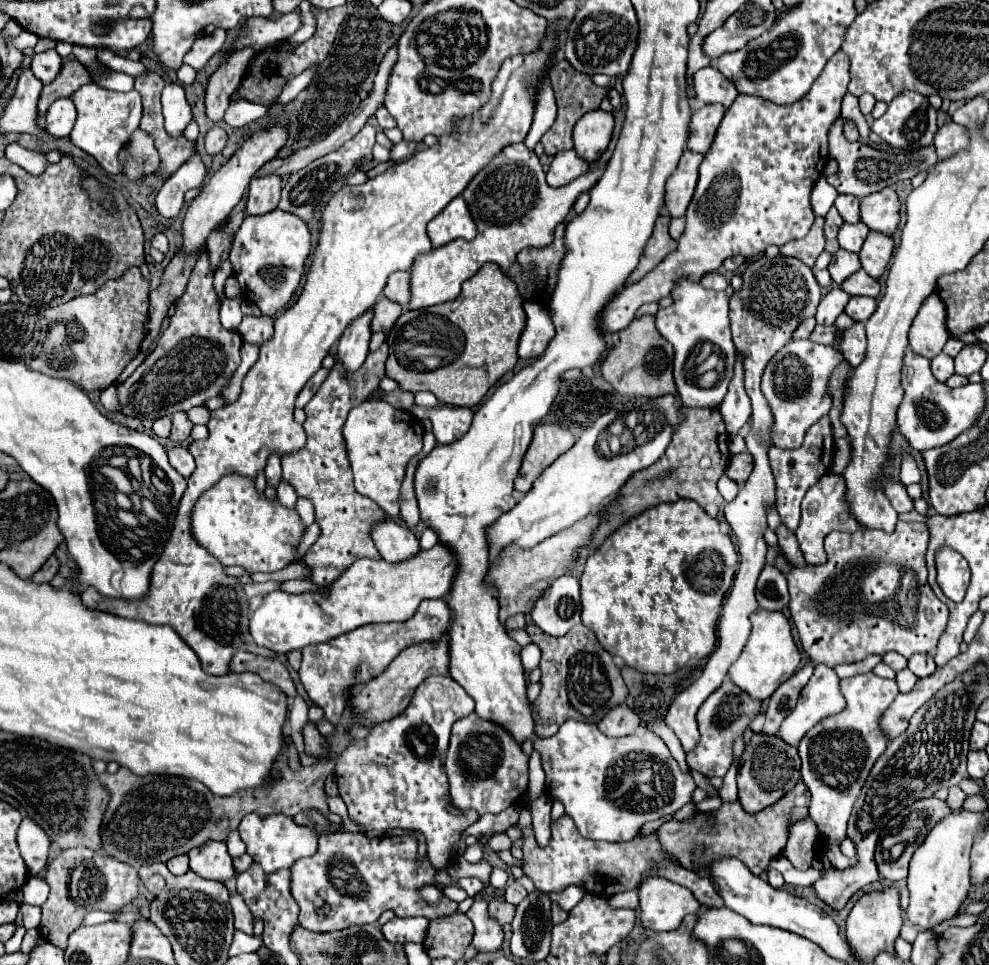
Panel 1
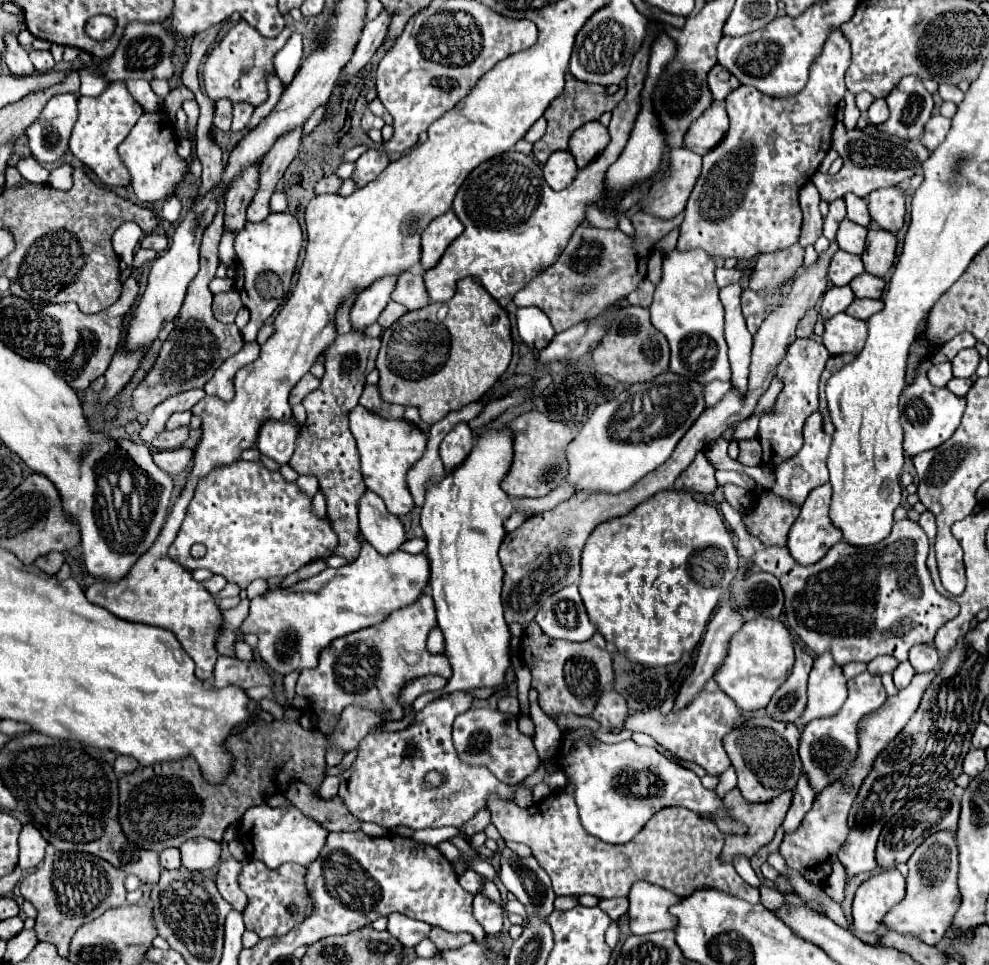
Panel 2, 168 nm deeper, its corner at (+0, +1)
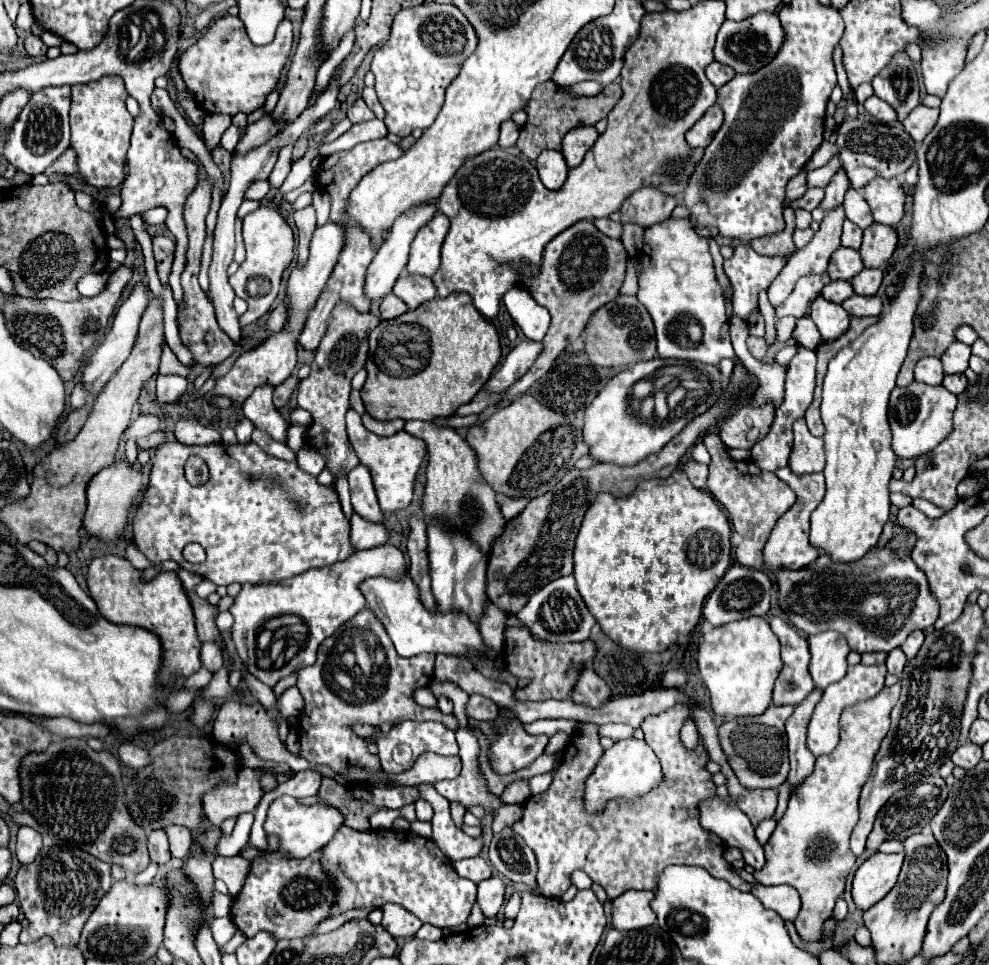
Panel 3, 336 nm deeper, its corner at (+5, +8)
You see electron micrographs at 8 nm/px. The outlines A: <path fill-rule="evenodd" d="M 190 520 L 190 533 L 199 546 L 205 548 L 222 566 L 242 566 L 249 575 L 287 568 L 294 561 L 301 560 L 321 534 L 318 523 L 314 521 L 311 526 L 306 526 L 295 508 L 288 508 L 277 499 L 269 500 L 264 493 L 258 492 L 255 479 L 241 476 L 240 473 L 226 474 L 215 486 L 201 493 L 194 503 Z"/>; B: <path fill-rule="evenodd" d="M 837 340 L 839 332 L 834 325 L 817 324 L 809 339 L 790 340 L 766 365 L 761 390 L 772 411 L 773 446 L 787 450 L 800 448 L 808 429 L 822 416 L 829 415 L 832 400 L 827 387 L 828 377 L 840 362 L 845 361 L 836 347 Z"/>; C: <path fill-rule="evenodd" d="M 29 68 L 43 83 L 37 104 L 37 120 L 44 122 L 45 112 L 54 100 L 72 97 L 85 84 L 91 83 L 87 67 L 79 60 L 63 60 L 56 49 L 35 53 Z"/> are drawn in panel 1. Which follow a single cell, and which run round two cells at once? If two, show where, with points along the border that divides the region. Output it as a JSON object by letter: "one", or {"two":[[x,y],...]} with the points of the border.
{"A":{"two":[[307,526],[295,551],[297,560]]},"B":{"two":[[808,339],[822,343],[835,345]]},"C":{"two":[[63,60],[55,77],[50,82],[43,84]]}}

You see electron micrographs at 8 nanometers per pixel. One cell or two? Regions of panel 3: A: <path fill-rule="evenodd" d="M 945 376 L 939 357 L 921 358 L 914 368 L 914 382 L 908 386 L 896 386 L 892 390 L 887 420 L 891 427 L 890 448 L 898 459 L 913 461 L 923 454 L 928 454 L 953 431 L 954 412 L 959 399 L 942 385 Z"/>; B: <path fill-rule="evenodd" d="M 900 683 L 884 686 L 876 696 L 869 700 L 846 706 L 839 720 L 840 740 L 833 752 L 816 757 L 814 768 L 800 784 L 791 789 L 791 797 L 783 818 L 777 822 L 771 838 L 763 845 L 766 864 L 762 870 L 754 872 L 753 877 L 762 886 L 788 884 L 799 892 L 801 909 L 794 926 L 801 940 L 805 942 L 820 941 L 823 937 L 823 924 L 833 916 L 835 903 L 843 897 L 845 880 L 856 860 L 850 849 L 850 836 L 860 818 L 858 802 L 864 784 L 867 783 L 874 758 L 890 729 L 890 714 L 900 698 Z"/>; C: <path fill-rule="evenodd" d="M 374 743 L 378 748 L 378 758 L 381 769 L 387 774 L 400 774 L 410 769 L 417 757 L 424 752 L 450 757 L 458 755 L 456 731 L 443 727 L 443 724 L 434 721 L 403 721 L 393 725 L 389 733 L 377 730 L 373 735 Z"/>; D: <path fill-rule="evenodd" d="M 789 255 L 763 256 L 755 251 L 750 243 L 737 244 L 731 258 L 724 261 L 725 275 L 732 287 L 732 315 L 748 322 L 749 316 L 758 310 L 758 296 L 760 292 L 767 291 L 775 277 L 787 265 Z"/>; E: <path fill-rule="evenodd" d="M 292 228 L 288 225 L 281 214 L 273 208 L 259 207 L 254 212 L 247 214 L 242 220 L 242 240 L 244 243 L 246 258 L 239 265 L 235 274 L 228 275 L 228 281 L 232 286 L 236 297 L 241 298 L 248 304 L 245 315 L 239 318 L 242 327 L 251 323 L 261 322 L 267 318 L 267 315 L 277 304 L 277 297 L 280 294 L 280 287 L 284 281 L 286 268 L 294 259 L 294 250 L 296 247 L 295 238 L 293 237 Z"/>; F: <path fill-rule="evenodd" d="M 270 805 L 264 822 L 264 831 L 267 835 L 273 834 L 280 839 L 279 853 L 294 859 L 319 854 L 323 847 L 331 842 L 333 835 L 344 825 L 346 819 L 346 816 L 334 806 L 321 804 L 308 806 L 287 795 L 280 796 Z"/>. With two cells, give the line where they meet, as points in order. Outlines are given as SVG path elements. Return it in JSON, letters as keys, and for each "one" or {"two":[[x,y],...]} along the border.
{"A":{"two":[[914,381],[922,381],[930,385],[941,385]]},"B":"one","C":"one","D":"one","E":"one","F":"one"}

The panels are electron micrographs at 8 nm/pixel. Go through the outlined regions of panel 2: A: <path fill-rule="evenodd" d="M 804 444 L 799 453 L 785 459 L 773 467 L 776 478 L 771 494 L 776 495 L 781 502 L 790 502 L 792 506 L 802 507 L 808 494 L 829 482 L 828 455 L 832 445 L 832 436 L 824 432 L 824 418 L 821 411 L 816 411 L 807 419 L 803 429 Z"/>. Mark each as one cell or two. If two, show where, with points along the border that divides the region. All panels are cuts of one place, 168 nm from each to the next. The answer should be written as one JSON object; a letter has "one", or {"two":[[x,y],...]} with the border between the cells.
{"A":"one"}

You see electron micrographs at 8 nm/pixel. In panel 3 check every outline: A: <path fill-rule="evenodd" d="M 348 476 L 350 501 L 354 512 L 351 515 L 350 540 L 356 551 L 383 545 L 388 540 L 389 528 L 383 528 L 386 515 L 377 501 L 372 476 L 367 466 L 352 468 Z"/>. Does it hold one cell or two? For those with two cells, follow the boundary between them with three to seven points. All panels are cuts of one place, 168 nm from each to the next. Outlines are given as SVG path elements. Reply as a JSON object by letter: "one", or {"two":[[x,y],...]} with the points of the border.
{"A":{"two":[[354,512],[356,511],[372,521],[382,523]]}}

